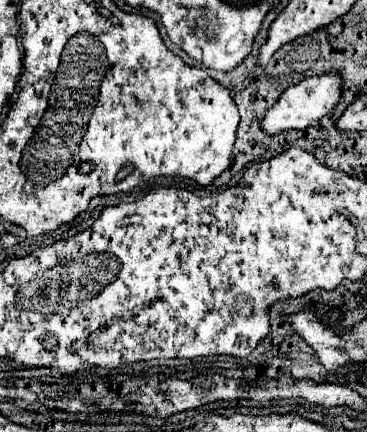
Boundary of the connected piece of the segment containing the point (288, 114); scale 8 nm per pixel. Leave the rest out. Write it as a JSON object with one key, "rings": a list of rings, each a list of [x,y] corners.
{"rings":[[[330,70],[330,72],[318,74],[318,76],[304,78],[298,84],[290,86],[280,96],[280,100],[266,112],[266,116],[262,120],[264,132],[268,132],[270,136],[274,136],[274,134],[280,134],[284,130],[292,130],[292,128],[304,130],[312,122],[318,122],[320,118],[324,118],[326,114],[330,114],[334,110],[334,106],[338,104],[340,96],[342,96],[342,82],[344,82],[342,80],[342,72],[340,70]]]}

